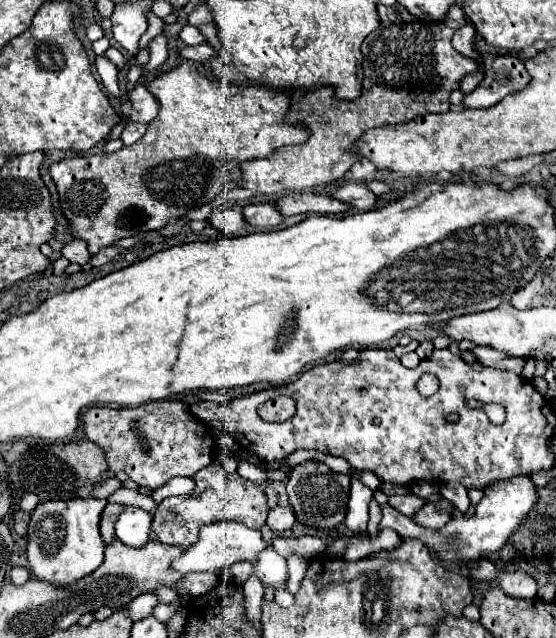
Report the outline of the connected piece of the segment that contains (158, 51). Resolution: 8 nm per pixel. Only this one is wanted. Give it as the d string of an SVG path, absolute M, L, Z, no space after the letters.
M158 35L156 39L152 39L150 41L150 61L146 63L146 71L152 71L152 69L156 69L158 65L162 65L164 61L166 61L166 57L168 57L168 49L166 49L166 37L164 35Z

